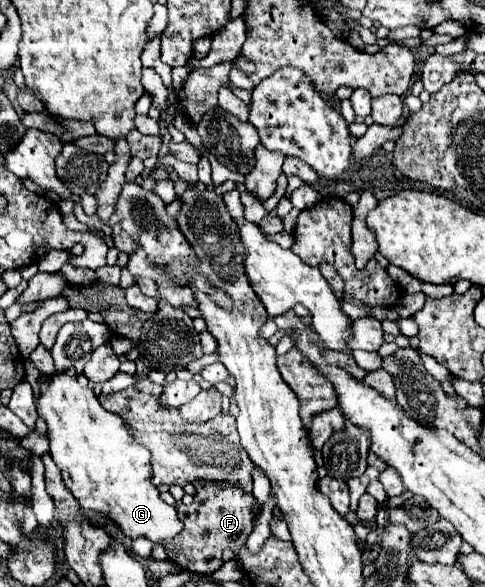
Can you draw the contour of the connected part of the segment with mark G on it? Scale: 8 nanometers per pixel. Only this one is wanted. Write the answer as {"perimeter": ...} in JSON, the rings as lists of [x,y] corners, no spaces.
{"perimeter":[[[74,369],[56,371],[54,375],[50,375],[48,381],[40,381],[38,387],[40,387],[40,395],[36,397],[36,411],[38,411],[38,417],[42,417],[48,425],[50,455],[54,463],[58,465],[58,469],[62,471],[64,485],[78,499],[80,507],[112,519],[114,523],[120,525],[122,533],[132,539],[144,535],[154,543],[166,543],[174,535],[178,535],[182,531],[182,523],[176,515],[176,509],[166,505],[160,499],[158,489],[150,483],[150,477],[152,477],[150,453],[148,449],[144,449],[144,445],[140,445],[132,437],[132,431],[126,425],[126,421],[120,415],[106,411],[98,403],[94,391],[90,387],[84,387],[78,381],[78,375]]]}

